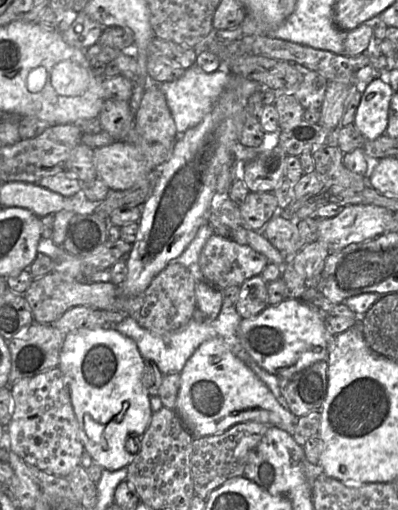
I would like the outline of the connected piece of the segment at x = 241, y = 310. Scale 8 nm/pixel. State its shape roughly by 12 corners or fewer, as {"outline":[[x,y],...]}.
{"outline":[[257,275],[240,286],[235,308],[243,319],[269,306],[268,282]]}

